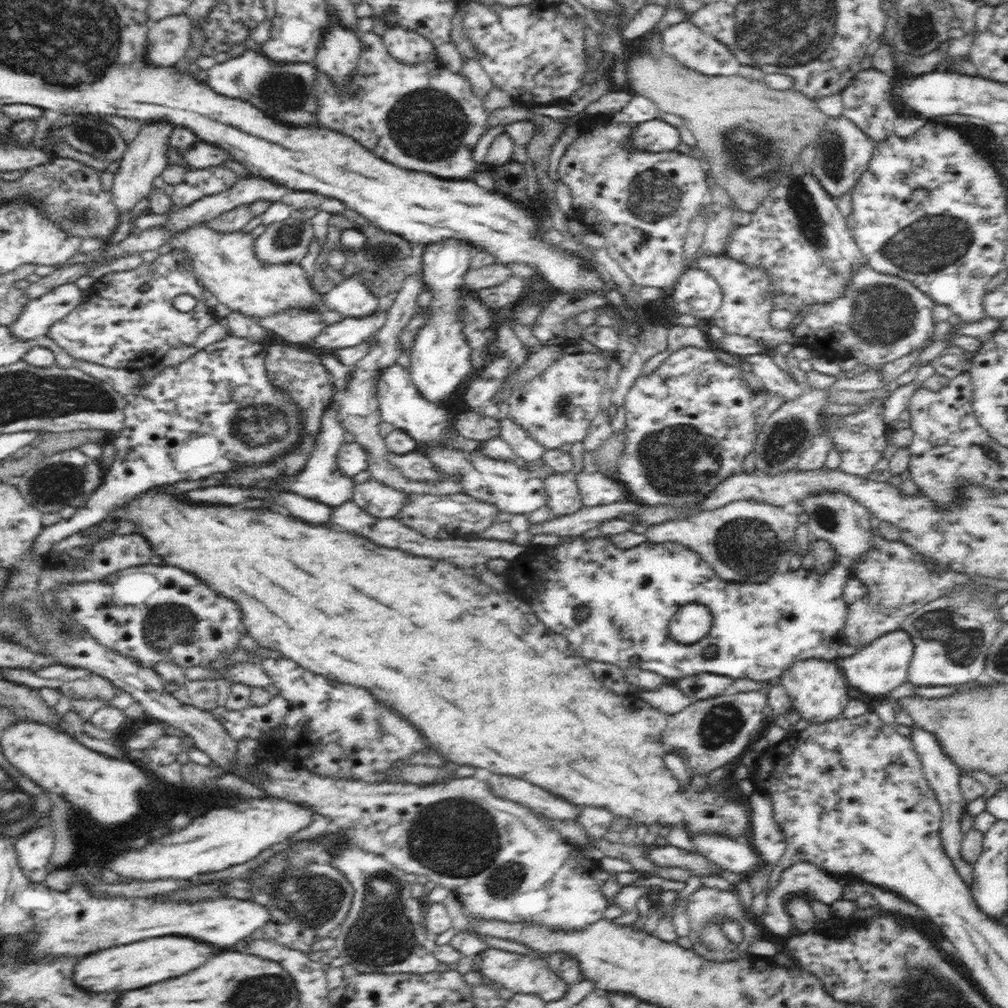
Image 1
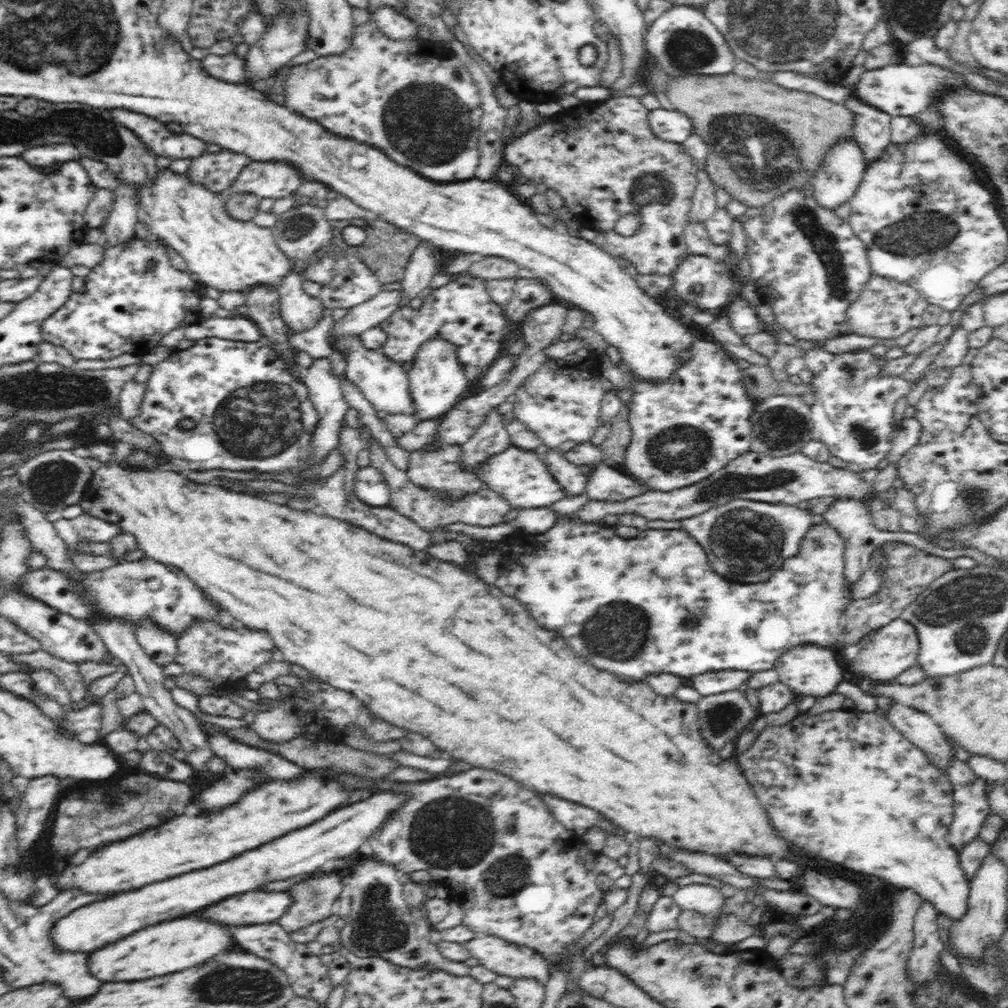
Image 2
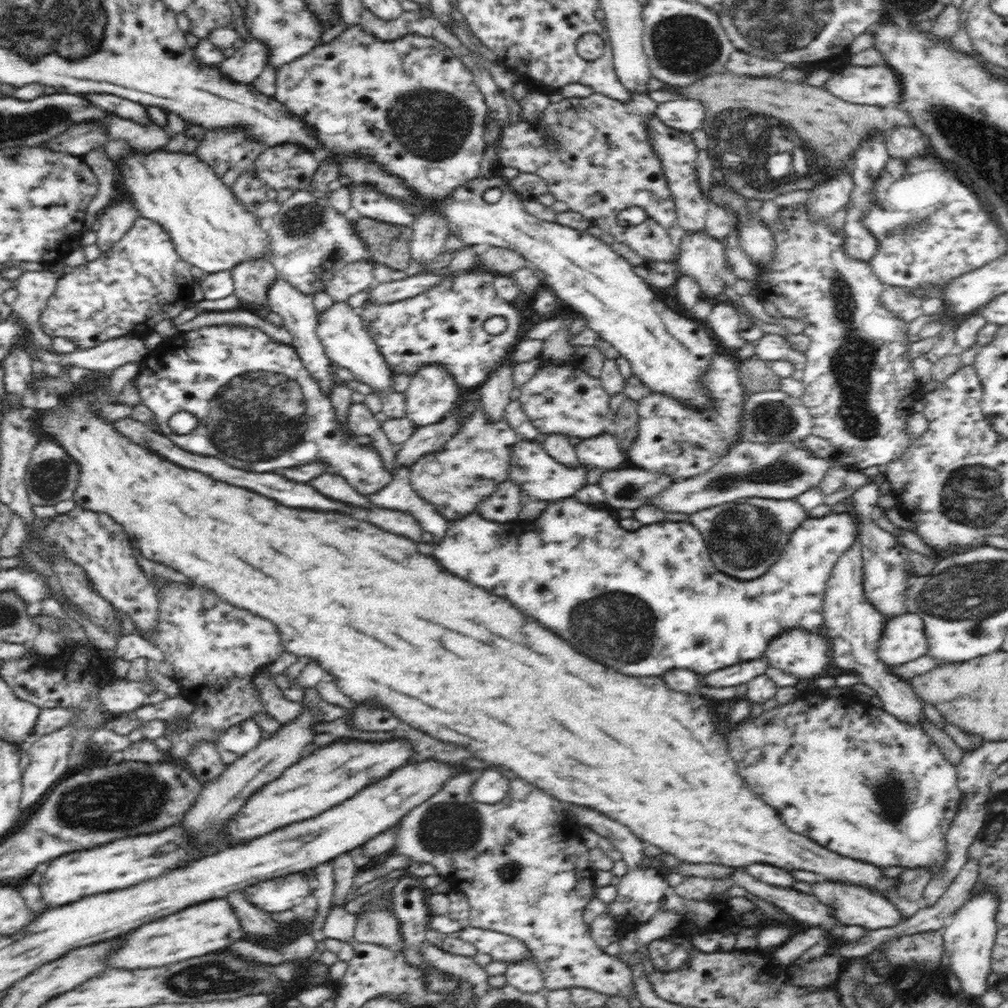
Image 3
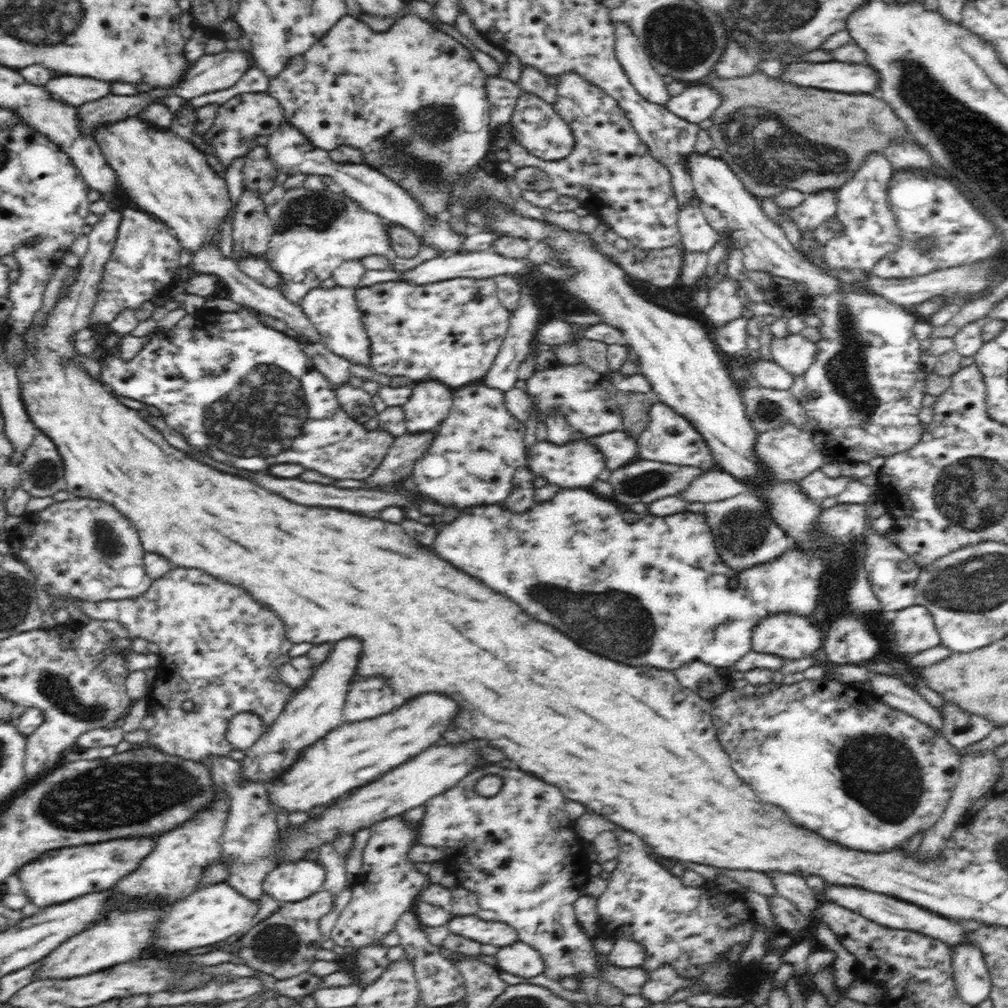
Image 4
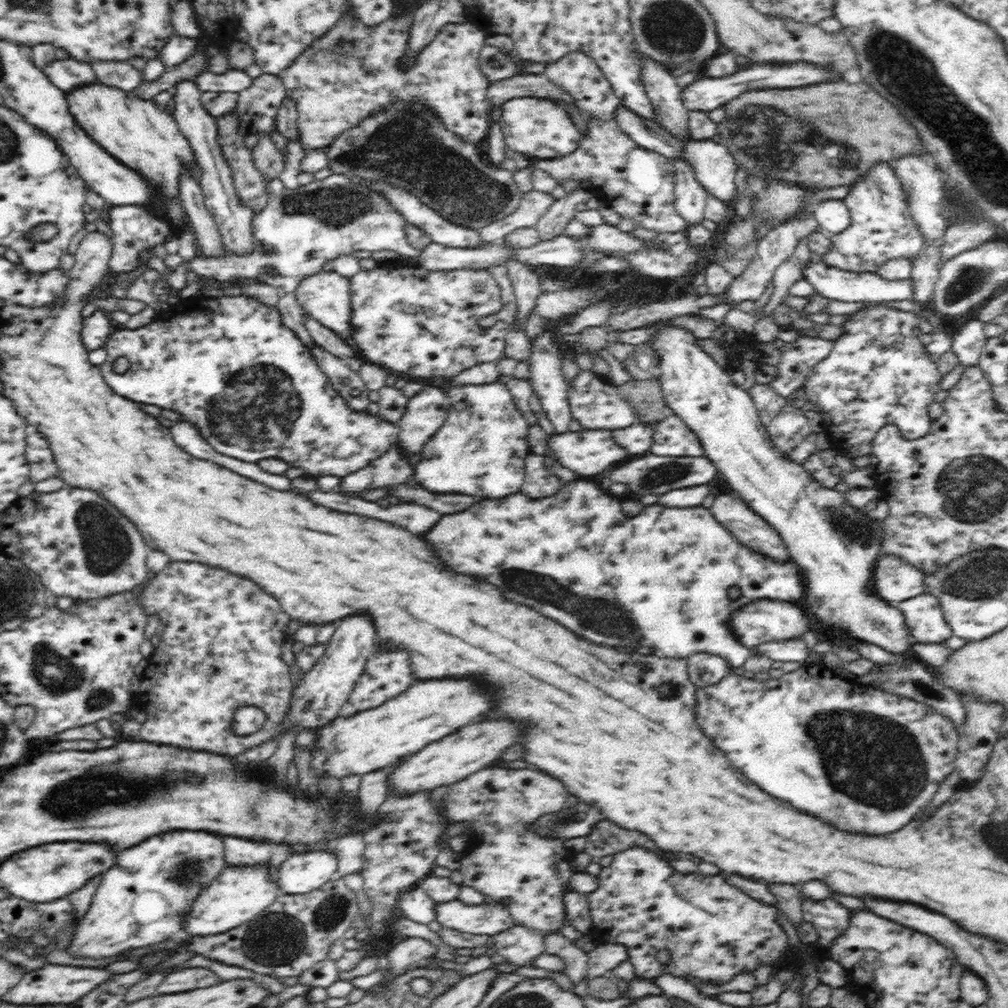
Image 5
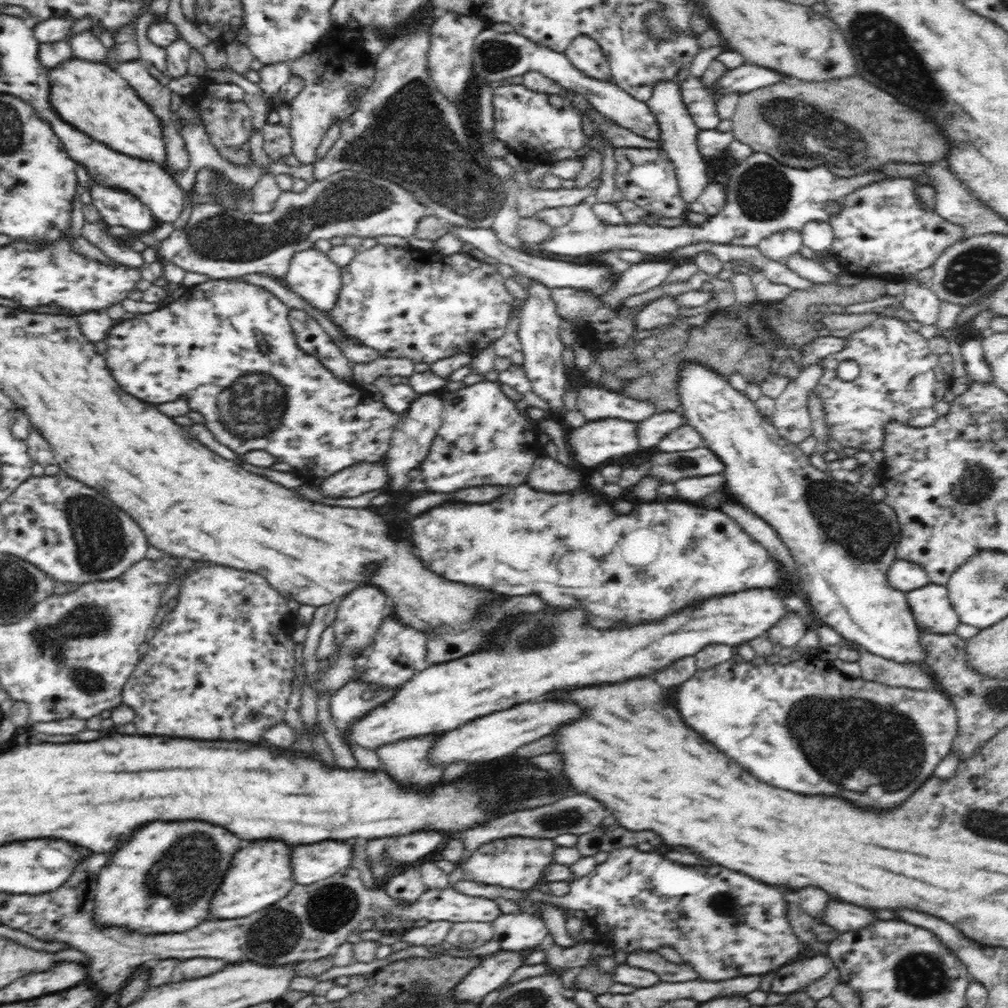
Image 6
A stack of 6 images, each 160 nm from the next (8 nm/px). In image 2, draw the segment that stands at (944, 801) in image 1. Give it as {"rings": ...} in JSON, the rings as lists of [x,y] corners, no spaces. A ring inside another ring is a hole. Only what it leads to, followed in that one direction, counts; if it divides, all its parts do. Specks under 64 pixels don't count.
{"rings":[[[892,699],[892,706],[886,711],[888,722],[894,725],[912,744],[915,744],[929,758],[932,764],[947,771],[954,749],[946,740],[942,729],[926,714]]]}

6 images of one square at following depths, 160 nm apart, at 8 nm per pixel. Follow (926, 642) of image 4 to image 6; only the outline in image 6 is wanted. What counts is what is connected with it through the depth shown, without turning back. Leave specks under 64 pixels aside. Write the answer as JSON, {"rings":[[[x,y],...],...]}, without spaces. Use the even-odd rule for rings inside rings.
{"rings":[[[926,584],[910,590],[906,600],[913,612],[918,629],[929,634],[953,634],[960,622],[945,585]]]}

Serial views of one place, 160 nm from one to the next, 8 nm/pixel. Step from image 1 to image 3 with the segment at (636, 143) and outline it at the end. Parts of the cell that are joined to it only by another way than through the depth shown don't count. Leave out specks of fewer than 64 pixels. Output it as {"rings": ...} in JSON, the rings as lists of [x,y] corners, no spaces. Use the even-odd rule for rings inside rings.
{"rings":[[[675,98],[659,103],[655,115],[670,128],[692,133],[702,128],[705,110],[699,100]]]}

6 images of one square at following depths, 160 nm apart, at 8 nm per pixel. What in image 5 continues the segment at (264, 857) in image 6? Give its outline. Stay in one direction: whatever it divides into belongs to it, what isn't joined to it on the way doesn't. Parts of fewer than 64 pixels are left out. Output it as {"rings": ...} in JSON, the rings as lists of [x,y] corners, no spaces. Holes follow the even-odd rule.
{"rings":[[[269,862],[256,866],[226,866],[218,878],[210,882],[191,904],[192,908],[183,920],[183,929],[190,936],[212,936],[228,932],[232,928],[250,923],[267,906],[274,904],[280,895],[277,882],[270,881]]]}

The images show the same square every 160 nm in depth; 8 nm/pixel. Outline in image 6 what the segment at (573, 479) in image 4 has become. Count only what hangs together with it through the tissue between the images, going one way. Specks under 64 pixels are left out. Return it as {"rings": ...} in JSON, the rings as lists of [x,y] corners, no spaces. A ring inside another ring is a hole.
{"rings":[[[602,418],[587,422],[583,426],[575,428],[568,434],[566,440],[570,444],[571,453],[574,454],[576,464],[582,464],[582,468],[592,468],[610,462],[612,458],[626,456],[641,449],[637,437],[637,423],[620,420],[619,418]]]}

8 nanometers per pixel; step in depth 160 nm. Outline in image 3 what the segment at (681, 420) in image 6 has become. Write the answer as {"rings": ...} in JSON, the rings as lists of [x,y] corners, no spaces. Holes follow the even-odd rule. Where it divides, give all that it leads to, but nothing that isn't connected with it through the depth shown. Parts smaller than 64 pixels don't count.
{"rings":[[[604,433],[592,438],[581,439],[575,446],[578,460],[581,464],[596,466],[598,468],[618,469],[624,464],[627,455],[618,447],[614,435]]]}

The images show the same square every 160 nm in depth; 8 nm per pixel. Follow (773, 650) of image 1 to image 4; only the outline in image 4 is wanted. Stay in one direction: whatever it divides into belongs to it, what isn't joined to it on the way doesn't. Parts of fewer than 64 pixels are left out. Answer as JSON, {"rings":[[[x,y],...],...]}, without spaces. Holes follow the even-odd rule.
{"rings":[[[578,488],[562,489],[550,501],[519,514],[508,512],[498,503],[466,508],[452,524],[444,526],[432,548],[458,570],[508,596],[536,620],[560,628],[578,646],[594,654],[630,666],[653,666],[660,670],[676,670],[694,660],[729,668],[751,651],[753,629],[764,618],[780,612],[814,616],[833,558],[830,548],[862,538],[867,513],[867,504],[838,503],[823,510],[818,518],[818,531],[827,542],[824,554],[805,552],[794,546],[776,558],[776,562],[740,572],[730,569],[720,559],[704,514],[683,511],[666,518],[646,516],[636,524],[626,524],[616,504]],[[732,578],[738,580],[736,588],[730,588]]]}

